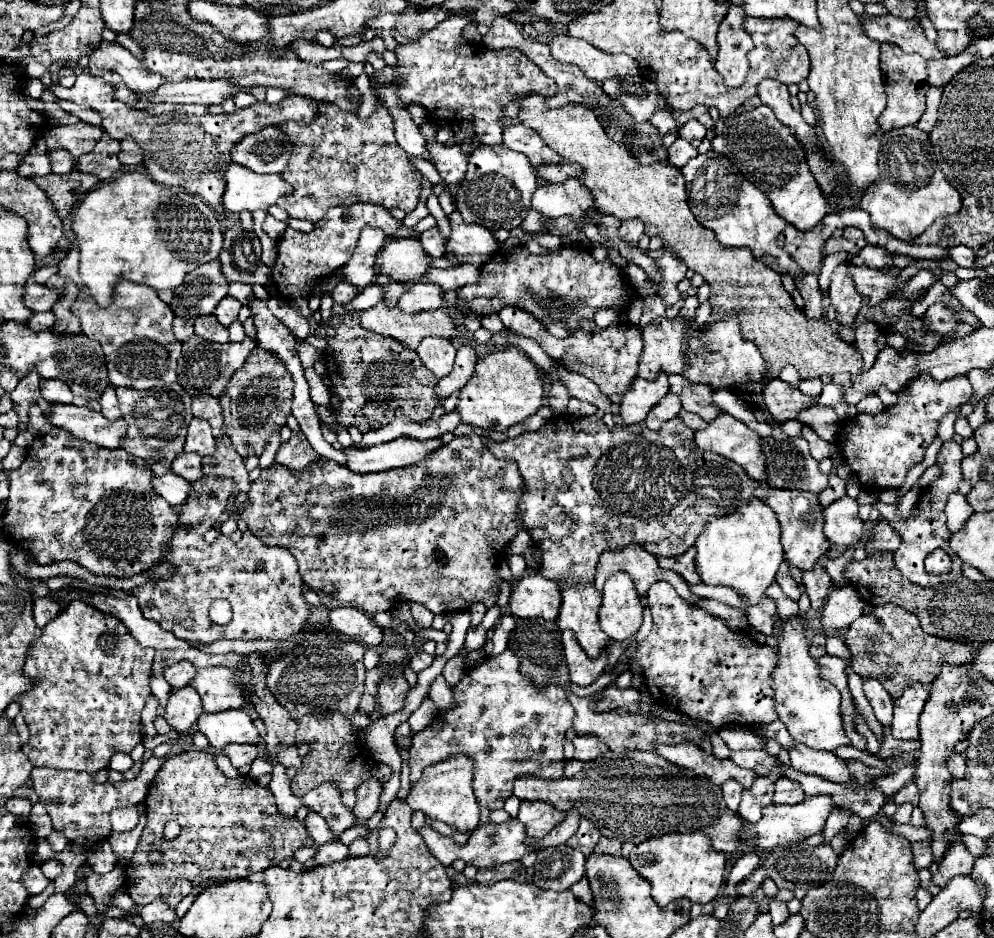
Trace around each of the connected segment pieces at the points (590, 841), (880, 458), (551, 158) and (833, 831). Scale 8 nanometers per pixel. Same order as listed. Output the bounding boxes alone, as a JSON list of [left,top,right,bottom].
[[566,818,600,856],[838,376,972,490],[504,124,566,168],[824,808,852,844]]

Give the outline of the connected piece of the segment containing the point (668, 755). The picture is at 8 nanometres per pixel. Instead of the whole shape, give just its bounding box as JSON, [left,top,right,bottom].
[656,742,756,788]

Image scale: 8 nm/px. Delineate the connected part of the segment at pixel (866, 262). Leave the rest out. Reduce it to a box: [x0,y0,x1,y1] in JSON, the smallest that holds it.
[850,244,894,268]

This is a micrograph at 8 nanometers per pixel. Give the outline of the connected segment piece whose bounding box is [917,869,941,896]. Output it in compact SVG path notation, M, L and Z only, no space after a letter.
M928 869L917 870L917 872L921 881L921 887L929 891L933 896L941 891L940 887L932 883L932 875Z

